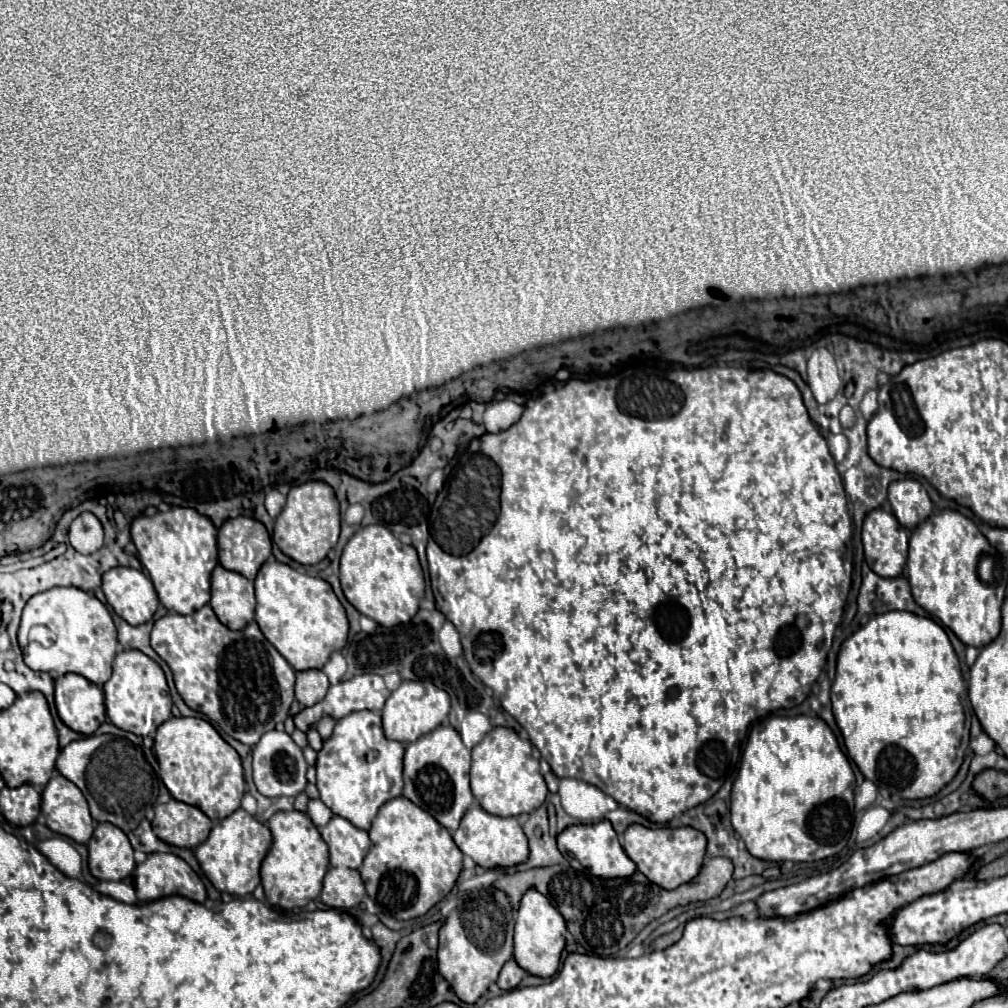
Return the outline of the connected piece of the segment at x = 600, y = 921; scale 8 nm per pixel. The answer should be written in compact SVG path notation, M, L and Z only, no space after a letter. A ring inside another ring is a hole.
M711 858L705 862L701 874L693 878L693 882L679 886L677 890L661 890L659 886L649 882L641 872L635 872L629 878L601 880L585 872L577 872L569 864L557 864L517 874L503 874L493 882L493 888L503 890L509 896L513 910L519 908L523 894L535 888L551 900L551 904L565 918L567 930L587 952L595 956L613 956L615 952L627 948L627 944L655 918L663 916L675 906L687 906L691 902L705 902L717 898L729 880L733 880L731 860Z

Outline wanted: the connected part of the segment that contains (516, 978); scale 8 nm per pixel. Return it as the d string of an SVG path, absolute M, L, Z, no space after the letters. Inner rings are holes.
M509 960L509 962L503 966L501 974L499 974L497 986L499 986L501 990L505 990L505 992L515 990L515 988L521 984L523 976L525 976L525 970L521 970L521 968L517 966L517 962L515 962L515 960Z

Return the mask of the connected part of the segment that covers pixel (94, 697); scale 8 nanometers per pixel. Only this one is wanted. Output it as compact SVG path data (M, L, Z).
M65 674L55 682L59 718L71 730L91 736L105 720L103 690L79 674Z

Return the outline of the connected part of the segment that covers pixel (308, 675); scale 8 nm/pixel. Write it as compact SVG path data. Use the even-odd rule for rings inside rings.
M307 670L297 672L297 684L295 684L295 696L301 704L313 706L321 698L325 698L329 688L329 680L321 670Z

